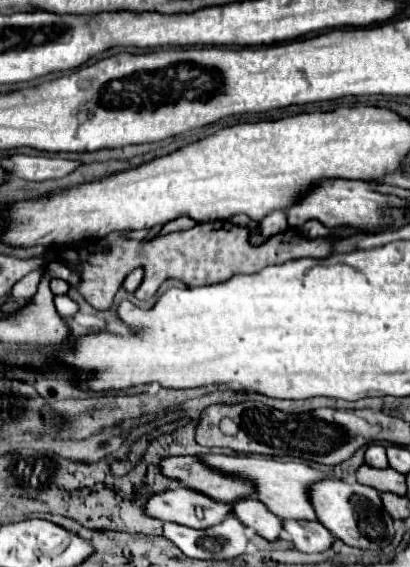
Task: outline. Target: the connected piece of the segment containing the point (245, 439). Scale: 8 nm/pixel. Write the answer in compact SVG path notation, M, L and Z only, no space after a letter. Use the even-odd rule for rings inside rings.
M245 400L235 406L215 404L205 408L195 428L195 442L207 448L231 448L233 452L239 452L239 454L297 456L325 466L335 466L339 462L349 460L355 450L367 444L367 438L351 432L349 428L335 424L333 416L323 416L323 408L313 412L303 412L303 414L285 414L265 406L263 402ZM223 418L231 418L239 426L239 432L235 436L227 436L221 432L219 424Z

